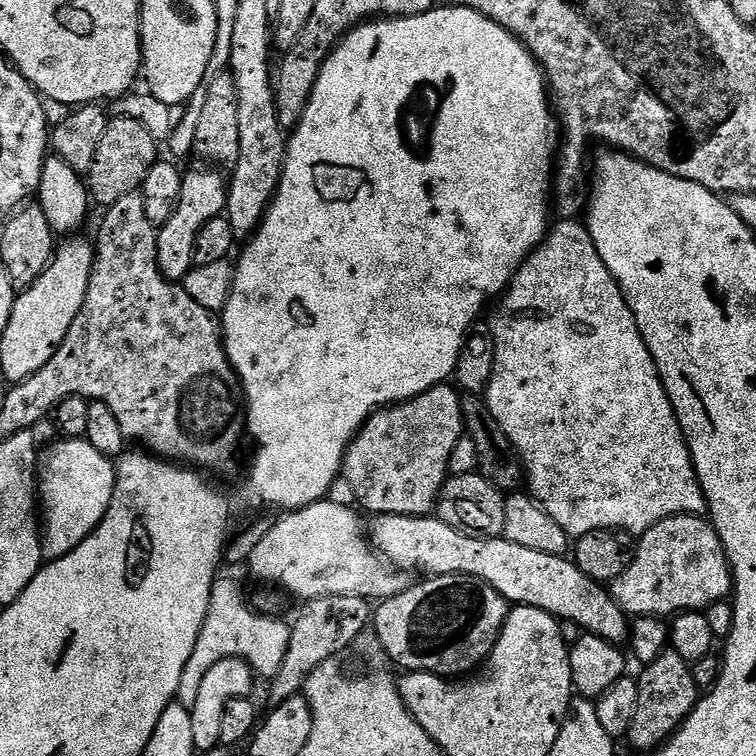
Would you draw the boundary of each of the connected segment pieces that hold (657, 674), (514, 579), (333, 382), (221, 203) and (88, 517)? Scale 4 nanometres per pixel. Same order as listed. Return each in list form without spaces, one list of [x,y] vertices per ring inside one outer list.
[[[665,650],[638,676],[638,707],[634,709],[634,722],[630,722],[626,740],[636,748],[655,750],[683,724],[696,708],[698,689],[687,660],[677,652]]]
[[[373,515],[371,520],[370,542],[375,551],[389,565],[397,569],[405,568],[400,569],[405,573],[417,568],[424,572],[420,574],[425,577],[473,576],[494,586],[494,590],[498,590],[498,594],[502,594],[509,605],[534,606],[559,621],[574,622],[587,635],[609,640],[617,646],[629,639],[628,613],[621,610],[611,591],[601,581],[582,574],[580,567],[567,555],[541,554],[539,550],[526,550],[526,546],[514,546],[514,542],[503,538],[485,540],[483,536],[468,536],[431,515]]]
[[[437,6],[431,12],[418,14],[417,16],[398,16],[395,18],[376,18],[371,22],[365,22],[352,29],[335,49],[328,53],[328,61],[322,66],[318,74],[318,82],[314,82],[314,90],[306,102],[306,110],[296,127],[291,129],[286,140],[284,153],[284,169],[280,175],[280,184],[276,188],[276,197],[268,208],[268,213],[260,221],[260,227],[247,241],[244,253],[240,261],[235,261],[234,275],[232,277],[232,293],[226,302],[222,313],[222,331],[224,334],[224,349],[228,355],[228,361],[234,366],[234,370],[240,376],[240,384],[244,388],[246,401],[246,432],[256,443],[256,457],[252,460],[252,473],[248,476],[248,488],[252,496],[260,504],[269,504],[279,510],[291,510],[305,508],[314,502],[325,499],[332,488],[332,483],[338,480],[344,467],[344,455],[350,446],[350,442],[360,431],[360,427],[372,417],[372,413],[380,408],[387,408],[390,404],[405,404],[413,400],[418,394],[430,390],[434,386],[451,381],[453,379],[458,354],[464,345],[464,337],[469,328],[477,323],[480,311],[487,300],[495,301],[501,294],[507,292],[516,272],[524,264],[525,258],[542,243],[548,235],[550,219],[550,197],[554,192],[554,161],[558,151],[558,121],[554,115],[554,109],[550,103],[550,93],[544,79],[544,72],[532,53],[500,24],[495,24],[490,18],[478,14],[469,8],[453,8],[451,6]]]
[[[212,166],[187,169],[182,182],[182,198],[178,198],[178,210],[170,222],[159,225],[156,234],[158,266],[160,272],[173,282],[182,282],[194,266],[194,242],[198,242],[198,230],[210,222],[210,218],[221,215],[228,207],[228,185],[223,171]]]
[[[83,438],[69,440],[57,439],[55,444],[47,445],[38,460],[38,504],[42,509],[42,531],[40,545],[44,551],[45,561],[57,560],[70,554],[102,522],[110,506],[110,498],[116,485],[116,470],[109,457],[98,454],[94,446]]]

